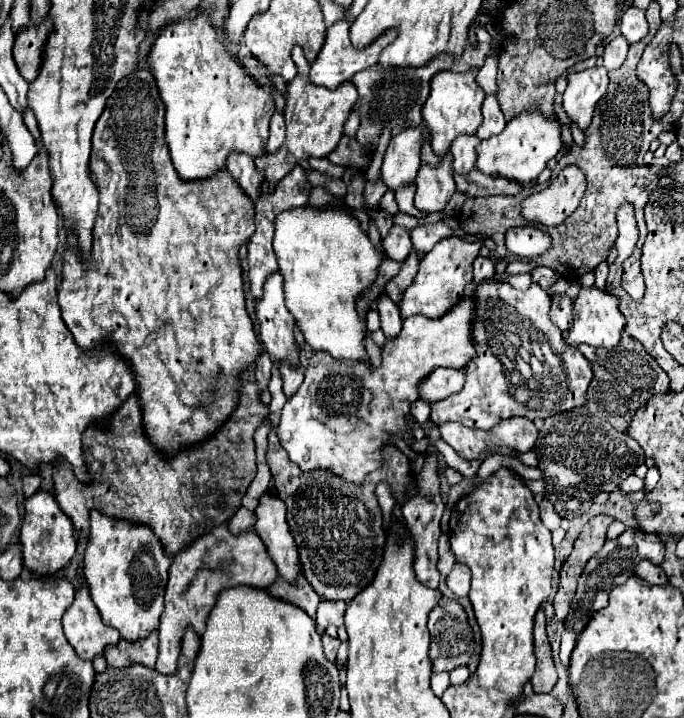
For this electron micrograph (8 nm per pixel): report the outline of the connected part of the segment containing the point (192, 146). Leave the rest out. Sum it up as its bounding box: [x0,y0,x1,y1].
[148,14,274,180]

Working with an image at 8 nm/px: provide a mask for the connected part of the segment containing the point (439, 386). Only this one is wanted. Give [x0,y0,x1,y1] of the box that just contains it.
[420,368,466,402]

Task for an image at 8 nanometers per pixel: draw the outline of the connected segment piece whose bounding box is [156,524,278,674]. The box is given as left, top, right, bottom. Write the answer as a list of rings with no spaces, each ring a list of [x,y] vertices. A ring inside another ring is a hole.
[[[226,524],[218,526],[214,532],[198,538],[192,546],[188,546],[184,552],[180,552],[172,566],[170,566],[170,580],[166,586],[166,600],[164,600],[164,612],[160,618],[160,654],[158,654],[158,662],[156,662],[156,670],[160,674],[174,674],[174,670],[178,670],[178,654],[180,654],[180,644],[182,644],[182,634],[186,632],[188,626],[192,626],[198,636],[202,634],[202,630],[206,628],[206,618],[210,614],[210,610],[214,608],[214,602],[218,598],[218,594],[222,590],[234,588],[234,586],[250,586],[250,588],[268,588],[270,582],[274,582],[274,578],[278,576],[276,566],[272,562],[272,558],[266,552],[264,542],[258,538],[256,532],[244,532],[244,534],[230,534]]]

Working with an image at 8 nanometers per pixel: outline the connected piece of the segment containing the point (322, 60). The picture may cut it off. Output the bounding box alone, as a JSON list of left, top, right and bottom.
[310,20,396,90]

